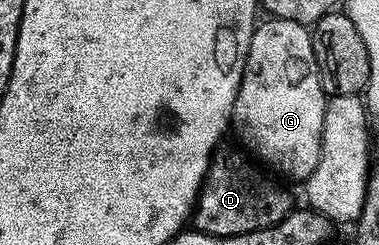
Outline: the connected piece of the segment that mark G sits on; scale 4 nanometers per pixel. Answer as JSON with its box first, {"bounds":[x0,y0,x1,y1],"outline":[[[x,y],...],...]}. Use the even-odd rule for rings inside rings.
{"bounds":[230,18,327,182],"outline":[[[266,18],[263,24],[261,21],[255,27],[252,42],[248,46],[244,74],[236,94],[234,112],[230,116],[232,132],[238,135],[237,143],[251,157],[259,161],[262,159],[267,164],[265,165],[267,169],[275,168],[270,170],[279,177],[287,176],[290,180],[304,182],[312,174],[312,170],[316,170],[316,162],[320,162],[327,99],[326,93],[322,91],[320,74],[312,50],[311,29],[307,25],[297,24],[291,20]]]}

